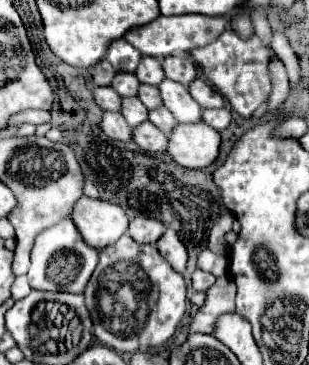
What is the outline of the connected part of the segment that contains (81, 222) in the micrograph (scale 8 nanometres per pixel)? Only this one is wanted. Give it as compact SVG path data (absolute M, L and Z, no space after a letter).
M80 197L70 217L84 241L94 249L104 249L116 243L128 231L124 209L112 201Z

